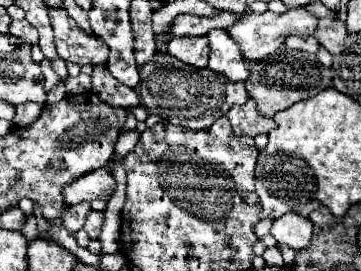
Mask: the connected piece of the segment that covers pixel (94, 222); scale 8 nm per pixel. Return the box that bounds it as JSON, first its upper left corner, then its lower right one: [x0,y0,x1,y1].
[83,211,103,239]

